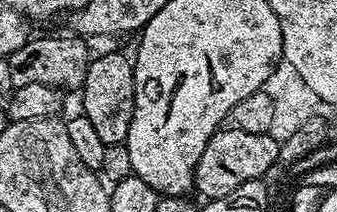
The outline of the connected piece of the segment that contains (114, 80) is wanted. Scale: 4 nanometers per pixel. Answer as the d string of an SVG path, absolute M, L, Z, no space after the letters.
M118 51L95 54L91 58L86 80L82 82L81 95L81 114L86 115L88 121L92 121L100 141L108 145L125 144L134 116L134 65L131 56L121 55Z

